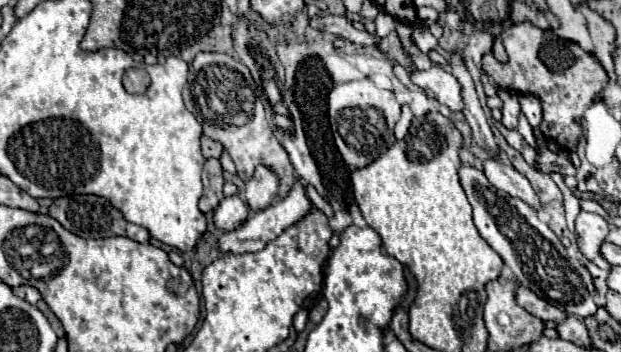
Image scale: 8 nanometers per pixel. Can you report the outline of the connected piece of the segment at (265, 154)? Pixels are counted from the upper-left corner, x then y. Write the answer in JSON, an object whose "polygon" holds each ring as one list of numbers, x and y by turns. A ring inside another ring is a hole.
{"polygon":[[202,51,194,57,188,71,188,83,182,91,186,109,198,119,206,137,218,141,236,165,238,177,242,181,250,181,256,167,264,165,278,177,278,197,284,199,292,185,296,183,294,167,288,159,288,153,274,137,274,131,266,119,264,105,258,97,258,87,250,75,250,69,232,55]]}

